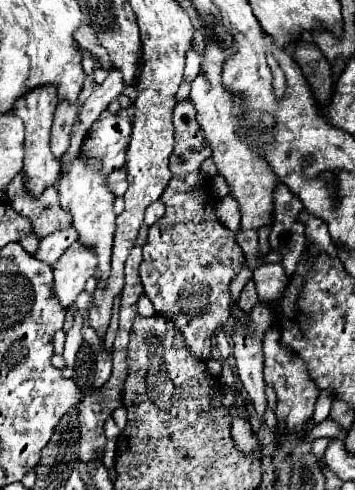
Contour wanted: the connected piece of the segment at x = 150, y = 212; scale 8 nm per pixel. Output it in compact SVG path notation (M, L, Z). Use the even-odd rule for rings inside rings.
M161 200L153 202L149 208L147 208L147 214L145 214L145 224L151 226L151 224L157 224L161 218L165 216L165 206Z

